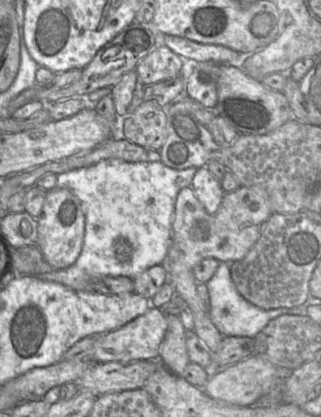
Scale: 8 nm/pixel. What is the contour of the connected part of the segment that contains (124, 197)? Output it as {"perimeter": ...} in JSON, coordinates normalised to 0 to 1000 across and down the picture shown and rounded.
{"perimeter":[[[330,381],[280,400],[178,422],[174,448],[218,456],[249,482],[265,518],[265,566],[252,609],[218,640],[112,659],[150,676],[187,679],[237,698],[287,698],[290,676],[321,664],[427,667],[464,643],[502,635],[536,585],[536,540],[555,463],[592,448],[614,403],[548,408],[498,388],[396,388]]]}

